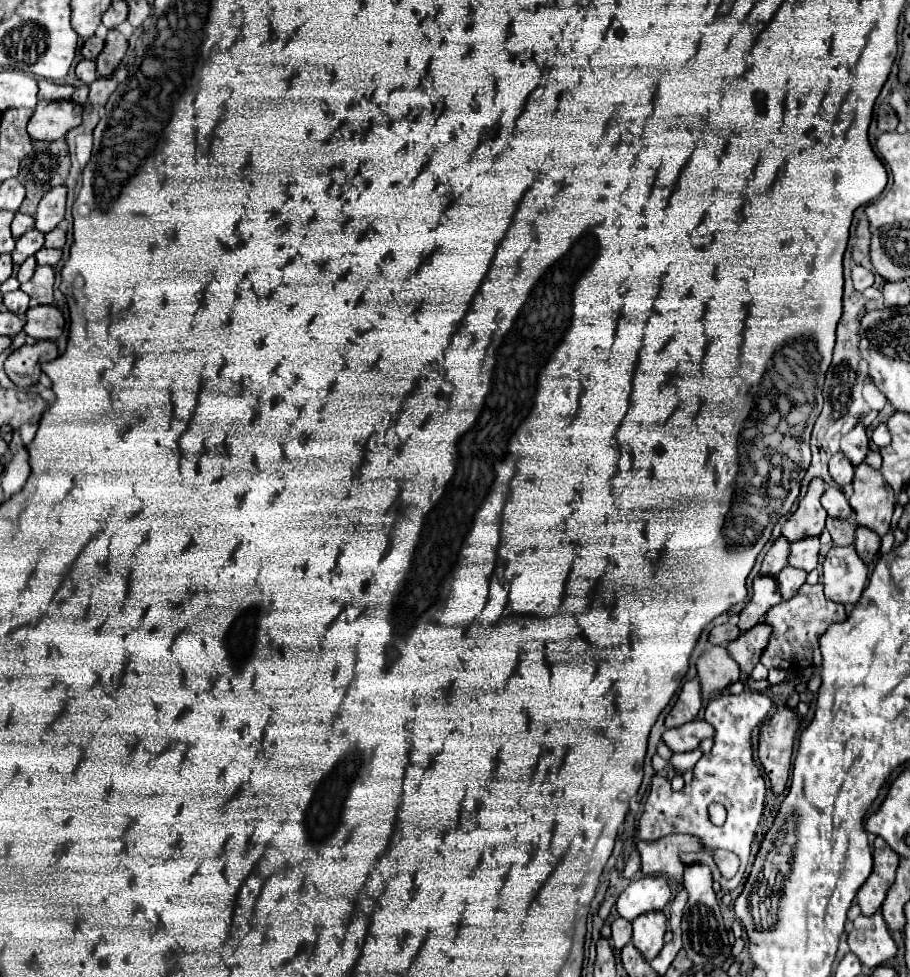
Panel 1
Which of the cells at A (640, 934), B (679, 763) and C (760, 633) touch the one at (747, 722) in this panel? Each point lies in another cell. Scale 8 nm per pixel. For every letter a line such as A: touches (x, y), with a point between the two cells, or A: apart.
A: apart
B: touches (696, 762)
C: apart

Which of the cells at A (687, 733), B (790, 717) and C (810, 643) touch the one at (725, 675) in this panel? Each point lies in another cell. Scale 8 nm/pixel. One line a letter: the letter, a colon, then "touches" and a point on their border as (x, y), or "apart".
A: apart
B: apart
C: apart

